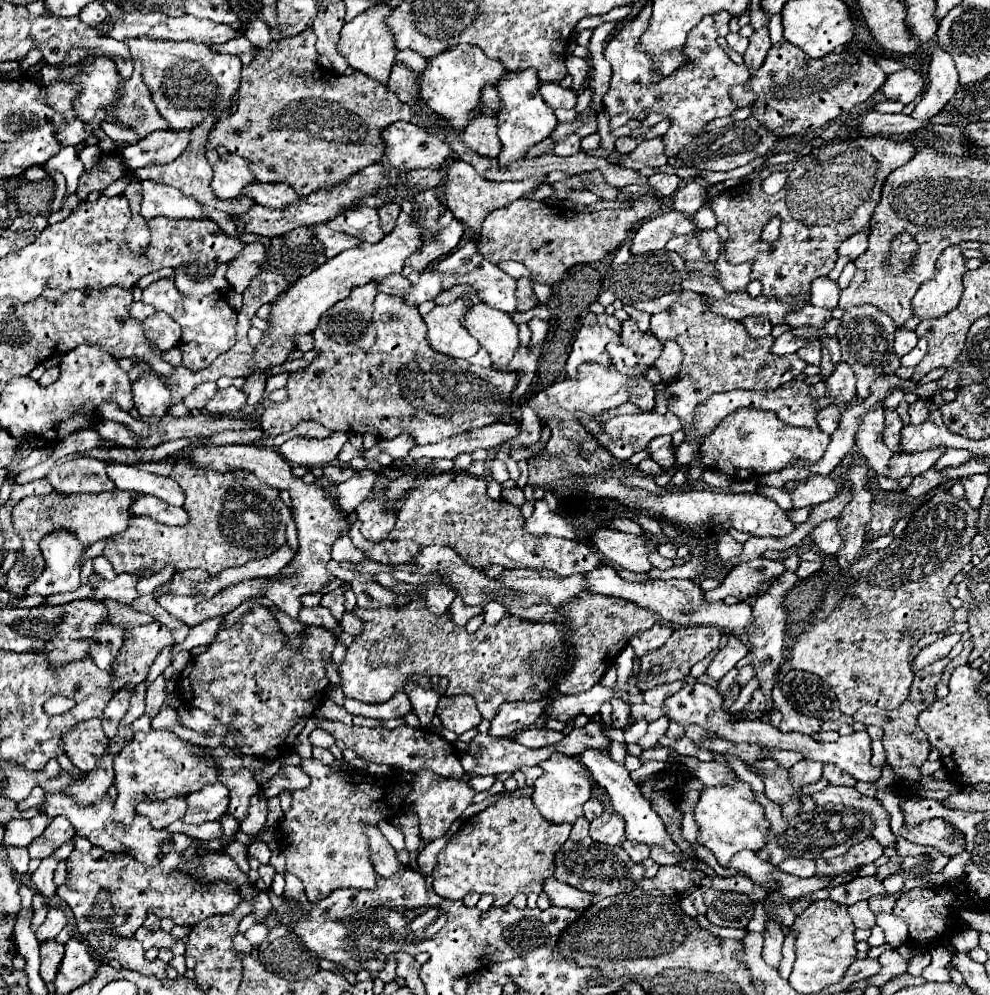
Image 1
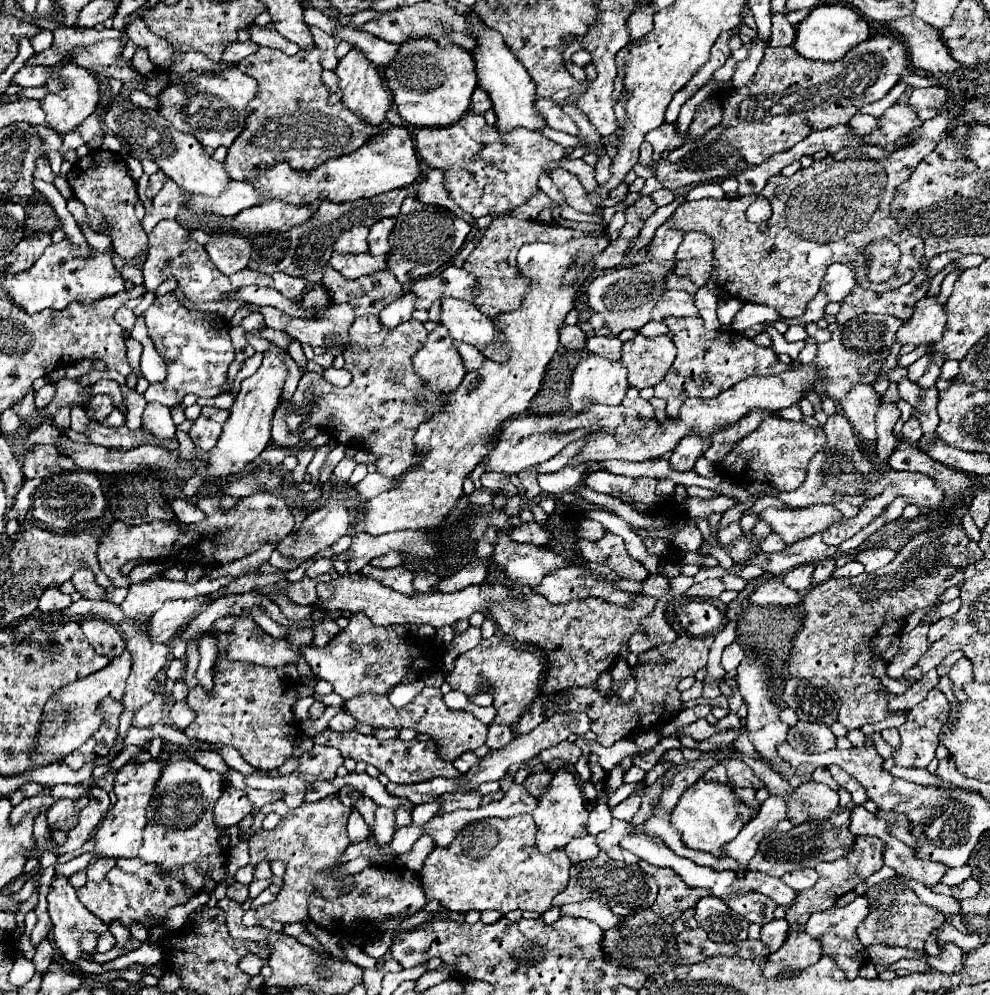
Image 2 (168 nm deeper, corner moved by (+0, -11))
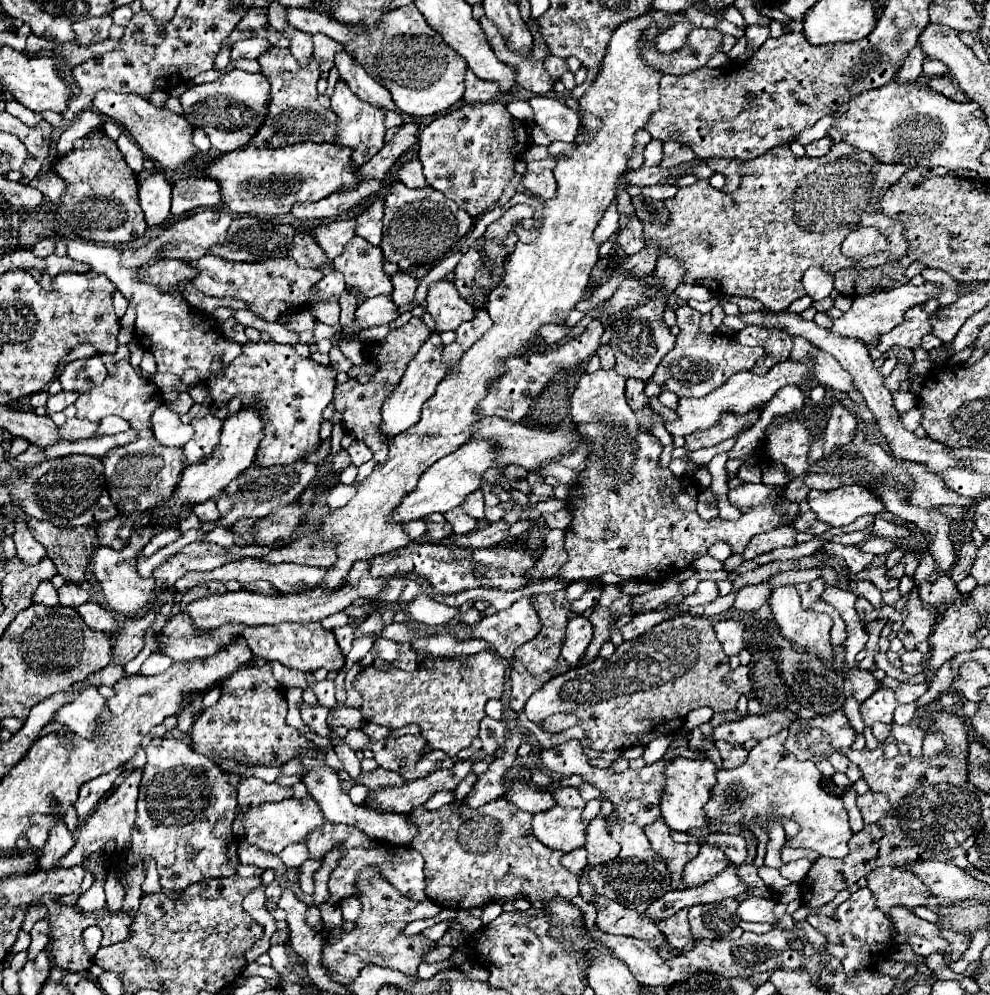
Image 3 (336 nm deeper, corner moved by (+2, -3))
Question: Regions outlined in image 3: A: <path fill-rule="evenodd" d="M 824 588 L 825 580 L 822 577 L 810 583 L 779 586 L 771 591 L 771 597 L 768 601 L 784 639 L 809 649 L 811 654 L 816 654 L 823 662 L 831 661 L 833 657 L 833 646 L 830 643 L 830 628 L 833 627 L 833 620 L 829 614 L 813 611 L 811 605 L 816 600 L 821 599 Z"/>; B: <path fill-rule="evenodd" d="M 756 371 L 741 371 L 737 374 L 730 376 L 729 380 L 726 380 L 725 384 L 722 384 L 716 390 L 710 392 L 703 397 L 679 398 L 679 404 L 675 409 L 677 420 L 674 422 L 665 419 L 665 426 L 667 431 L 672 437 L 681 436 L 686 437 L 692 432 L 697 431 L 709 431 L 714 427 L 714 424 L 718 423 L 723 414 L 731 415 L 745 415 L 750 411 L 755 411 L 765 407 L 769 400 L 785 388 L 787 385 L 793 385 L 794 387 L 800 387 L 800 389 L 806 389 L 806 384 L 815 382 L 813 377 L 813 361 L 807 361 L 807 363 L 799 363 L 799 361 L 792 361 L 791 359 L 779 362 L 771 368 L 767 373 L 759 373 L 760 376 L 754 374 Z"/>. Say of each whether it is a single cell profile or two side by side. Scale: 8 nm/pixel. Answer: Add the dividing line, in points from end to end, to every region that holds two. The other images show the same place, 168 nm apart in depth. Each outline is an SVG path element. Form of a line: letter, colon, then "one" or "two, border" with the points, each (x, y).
A: two, border (795, 585), (801, 604), (806, 609), (810, 609)
B: one

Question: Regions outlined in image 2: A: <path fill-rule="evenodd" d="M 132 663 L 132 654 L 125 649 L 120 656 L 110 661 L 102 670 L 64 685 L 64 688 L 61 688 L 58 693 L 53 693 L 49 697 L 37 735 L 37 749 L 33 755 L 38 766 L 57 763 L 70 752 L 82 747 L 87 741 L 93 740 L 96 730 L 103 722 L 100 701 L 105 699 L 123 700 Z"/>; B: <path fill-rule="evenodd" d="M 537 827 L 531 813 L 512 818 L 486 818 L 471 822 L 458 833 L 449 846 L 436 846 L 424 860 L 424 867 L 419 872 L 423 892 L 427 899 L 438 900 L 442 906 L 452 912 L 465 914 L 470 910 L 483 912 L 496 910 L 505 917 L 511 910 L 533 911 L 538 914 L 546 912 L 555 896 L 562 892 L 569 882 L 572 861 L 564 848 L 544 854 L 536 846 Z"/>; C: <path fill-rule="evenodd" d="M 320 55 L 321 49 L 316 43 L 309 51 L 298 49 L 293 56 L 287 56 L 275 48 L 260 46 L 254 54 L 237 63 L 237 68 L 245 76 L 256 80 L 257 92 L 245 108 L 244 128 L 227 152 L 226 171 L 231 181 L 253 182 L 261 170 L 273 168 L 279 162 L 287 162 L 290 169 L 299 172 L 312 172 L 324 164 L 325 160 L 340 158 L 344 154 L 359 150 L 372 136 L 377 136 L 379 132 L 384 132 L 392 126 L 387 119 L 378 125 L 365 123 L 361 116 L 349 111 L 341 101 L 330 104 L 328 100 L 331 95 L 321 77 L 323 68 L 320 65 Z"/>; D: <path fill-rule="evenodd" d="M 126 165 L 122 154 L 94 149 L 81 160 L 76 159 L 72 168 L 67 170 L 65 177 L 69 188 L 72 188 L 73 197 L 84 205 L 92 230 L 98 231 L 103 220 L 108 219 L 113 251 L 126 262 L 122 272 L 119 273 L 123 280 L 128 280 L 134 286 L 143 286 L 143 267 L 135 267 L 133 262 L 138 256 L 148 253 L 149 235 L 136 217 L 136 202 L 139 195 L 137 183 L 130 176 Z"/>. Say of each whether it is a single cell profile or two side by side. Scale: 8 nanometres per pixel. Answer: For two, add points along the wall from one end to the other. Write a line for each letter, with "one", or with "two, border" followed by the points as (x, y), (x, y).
A: one
B: one
C: one
D: one

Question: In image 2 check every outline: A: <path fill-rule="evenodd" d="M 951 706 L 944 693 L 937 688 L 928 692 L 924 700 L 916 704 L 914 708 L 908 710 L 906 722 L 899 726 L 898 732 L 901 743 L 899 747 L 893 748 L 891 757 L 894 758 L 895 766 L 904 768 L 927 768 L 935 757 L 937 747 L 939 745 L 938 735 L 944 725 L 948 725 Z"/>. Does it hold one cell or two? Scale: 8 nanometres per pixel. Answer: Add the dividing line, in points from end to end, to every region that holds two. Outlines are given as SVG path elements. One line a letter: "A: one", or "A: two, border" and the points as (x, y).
A: one

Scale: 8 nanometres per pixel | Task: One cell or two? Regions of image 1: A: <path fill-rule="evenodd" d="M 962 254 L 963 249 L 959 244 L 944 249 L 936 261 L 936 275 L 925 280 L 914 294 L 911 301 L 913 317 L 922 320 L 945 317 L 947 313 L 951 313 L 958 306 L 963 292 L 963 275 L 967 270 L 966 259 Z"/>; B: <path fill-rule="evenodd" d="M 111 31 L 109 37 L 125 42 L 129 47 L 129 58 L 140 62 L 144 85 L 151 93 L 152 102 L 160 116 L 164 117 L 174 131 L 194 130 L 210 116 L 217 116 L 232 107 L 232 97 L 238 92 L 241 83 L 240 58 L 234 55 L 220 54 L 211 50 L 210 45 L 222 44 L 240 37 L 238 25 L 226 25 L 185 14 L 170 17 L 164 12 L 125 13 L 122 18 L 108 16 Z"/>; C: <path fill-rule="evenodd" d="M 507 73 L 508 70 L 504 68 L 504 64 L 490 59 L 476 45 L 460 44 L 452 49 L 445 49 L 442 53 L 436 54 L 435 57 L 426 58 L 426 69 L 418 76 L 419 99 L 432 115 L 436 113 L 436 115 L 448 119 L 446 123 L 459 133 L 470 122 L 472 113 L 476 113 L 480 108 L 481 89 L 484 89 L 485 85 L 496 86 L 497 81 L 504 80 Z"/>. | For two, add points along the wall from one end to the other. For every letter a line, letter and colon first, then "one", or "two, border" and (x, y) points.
A: one
B: two, border (124, 41), (129, 37), (146, 35), (157, 39), (189, 40), (209, 45)
C: one

